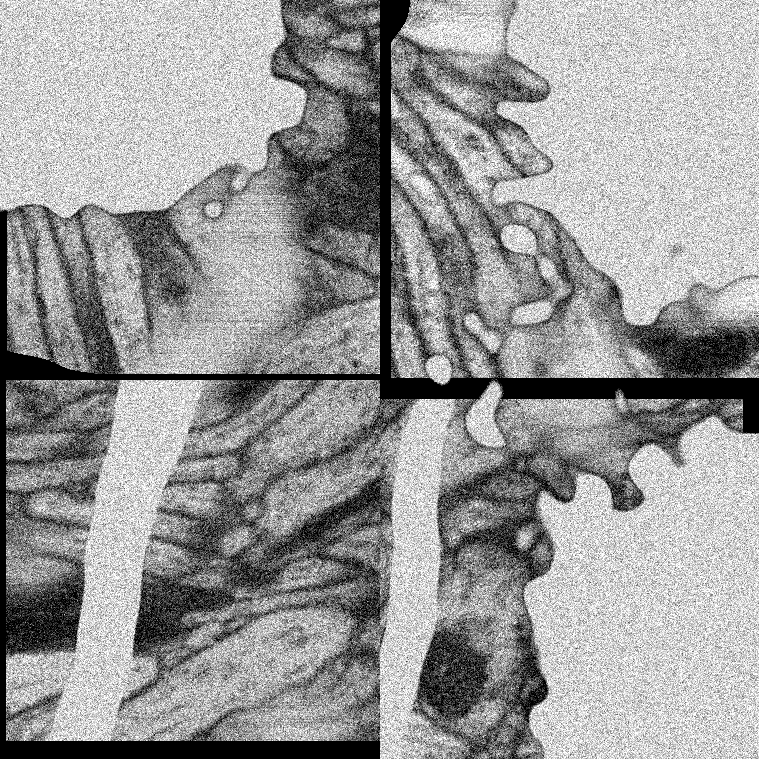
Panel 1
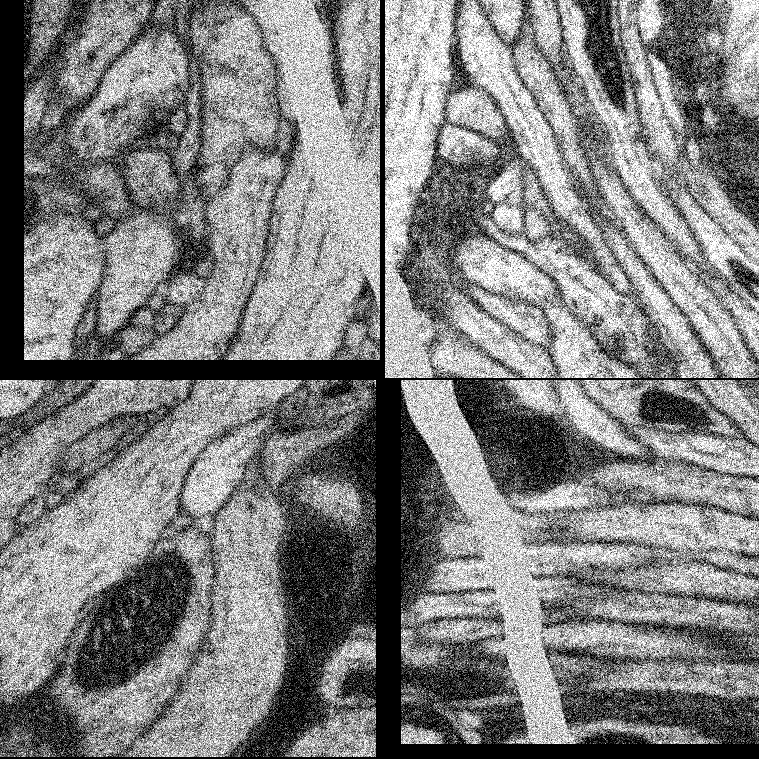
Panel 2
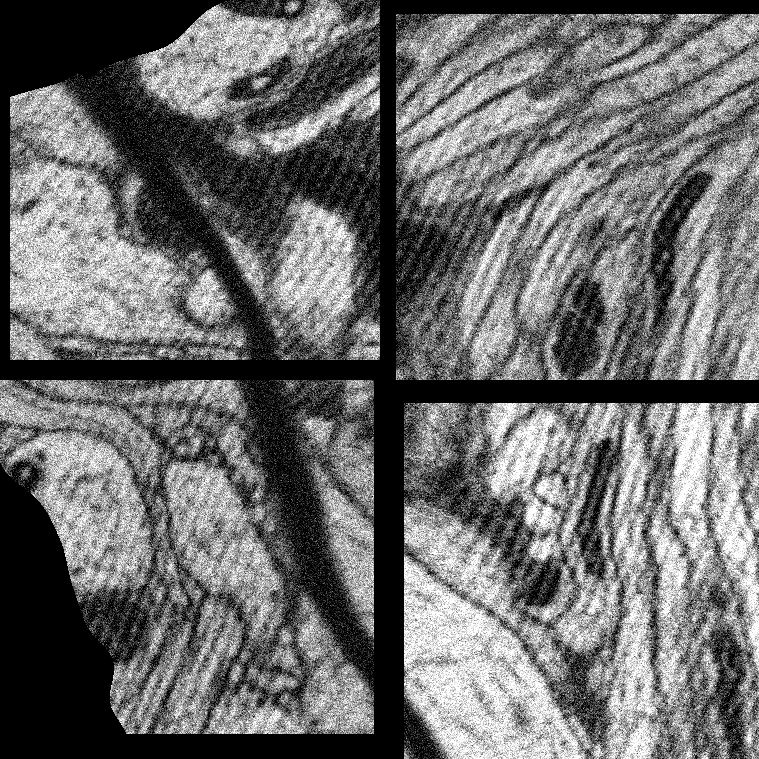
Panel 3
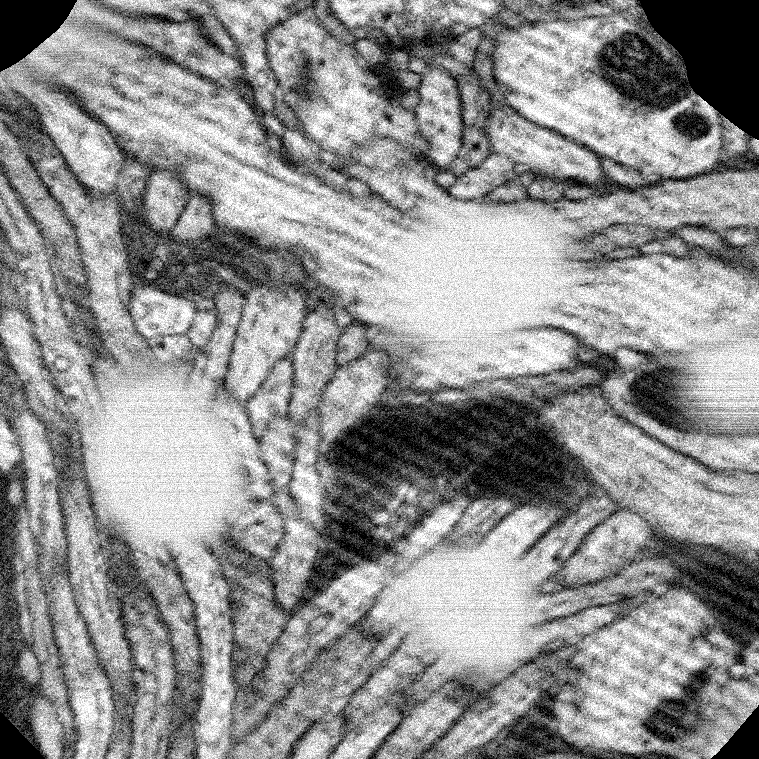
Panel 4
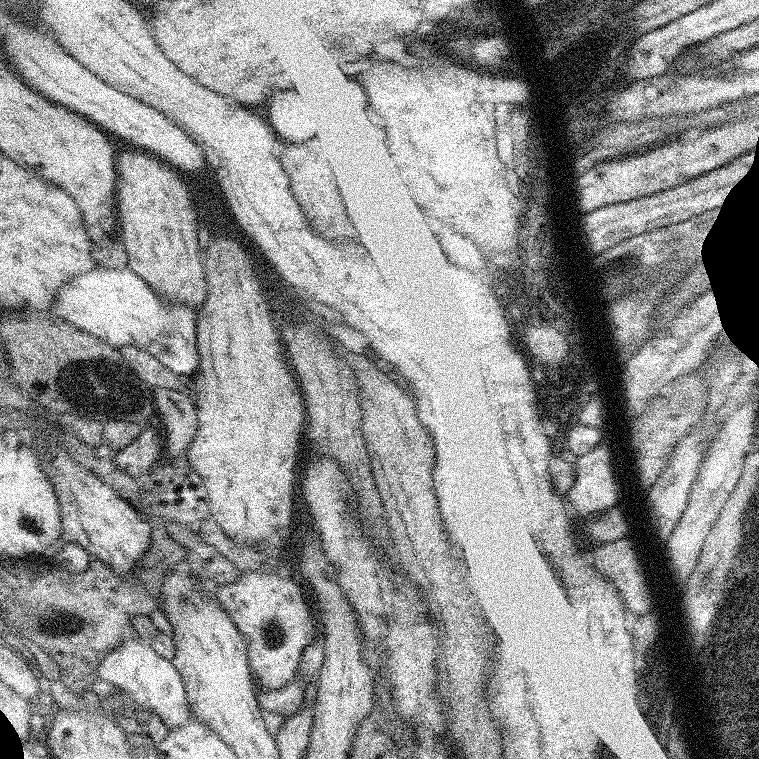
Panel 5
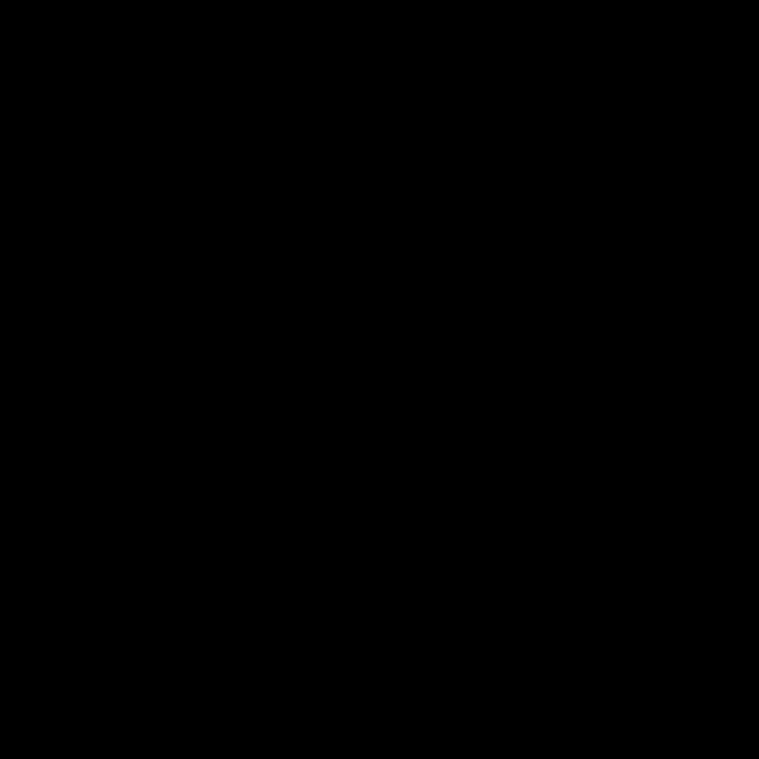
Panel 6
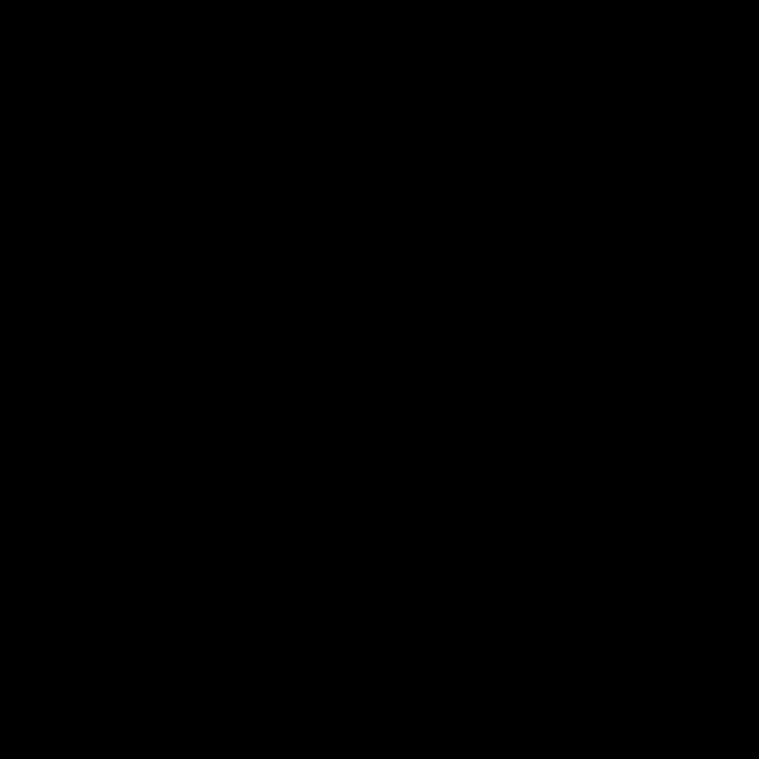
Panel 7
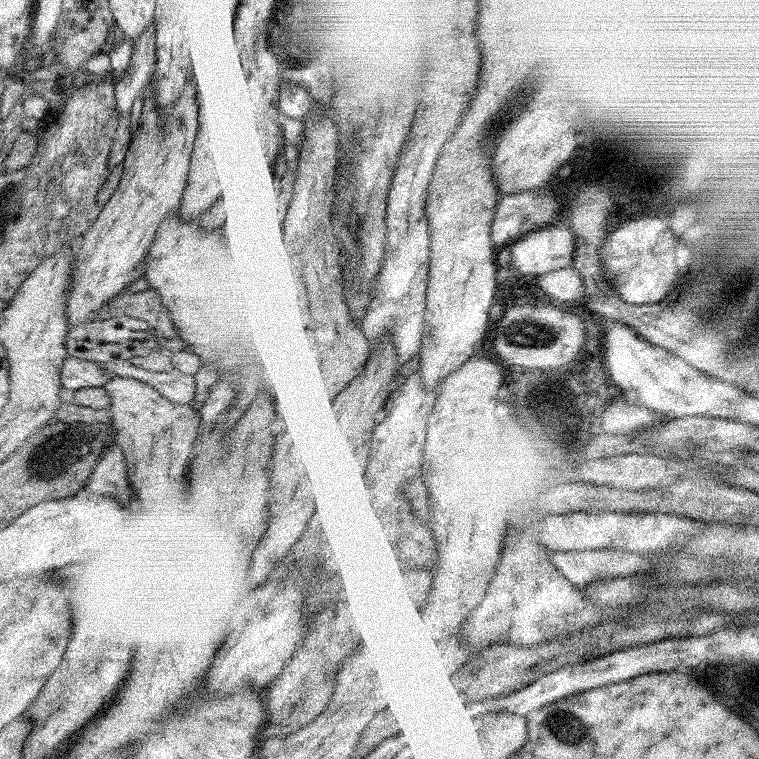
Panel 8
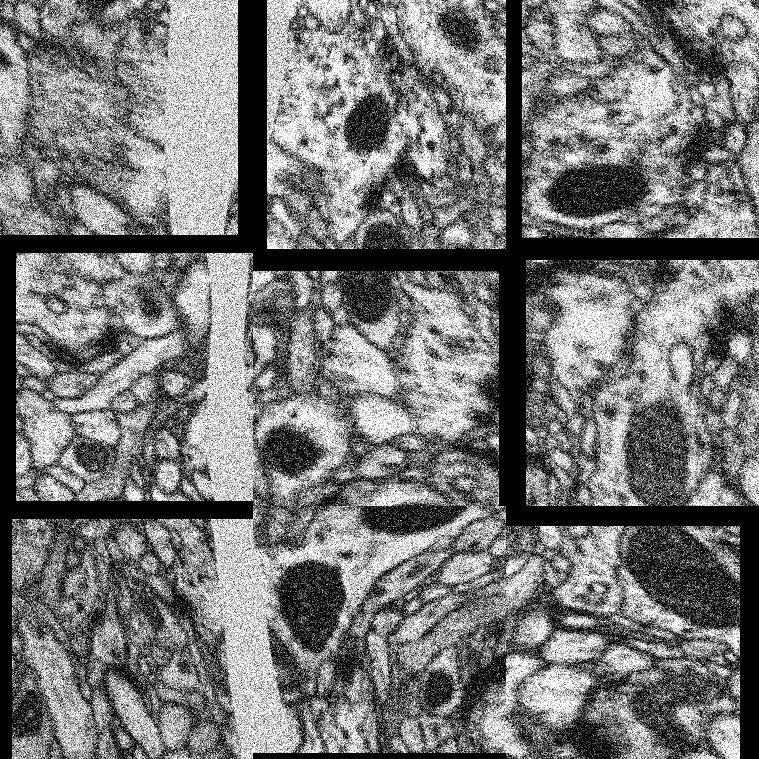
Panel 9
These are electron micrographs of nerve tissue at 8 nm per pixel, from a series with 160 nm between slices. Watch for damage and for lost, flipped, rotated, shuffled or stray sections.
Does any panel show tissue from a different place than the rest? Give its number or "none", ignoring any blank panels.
9

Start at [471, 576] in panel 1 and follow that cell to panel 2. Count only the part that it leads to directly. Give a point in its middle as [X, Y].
[239, 104]

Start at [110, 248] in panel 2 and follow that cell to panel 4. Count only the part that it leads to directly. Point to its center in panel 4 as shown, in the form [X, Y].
[548, 153]

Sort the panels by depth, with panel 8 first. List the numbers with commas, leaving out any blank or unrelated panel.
8, 5, 3, 2, 4, 1

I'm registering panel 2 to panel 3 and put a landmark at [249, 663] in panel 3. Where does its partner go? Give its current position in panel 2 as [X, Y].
[166, 124]

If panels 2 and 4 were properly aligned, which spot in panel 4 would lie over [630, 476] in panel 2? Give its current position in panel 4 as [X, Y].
[318, 617]

